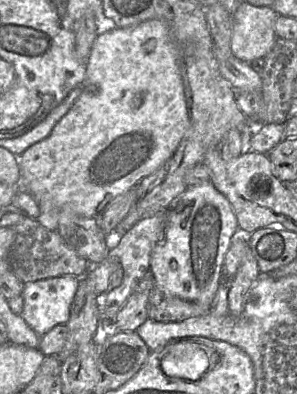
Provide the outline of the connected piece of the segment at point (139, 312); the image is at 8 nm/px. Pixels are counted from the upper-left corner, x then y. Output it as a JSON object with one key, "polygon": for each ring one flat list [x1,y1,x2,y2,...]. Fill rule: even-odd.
{"polygon":[[148,273,119,310,113,321,114,330,135,332,148,319,148,297,154,285,152,275]]}

